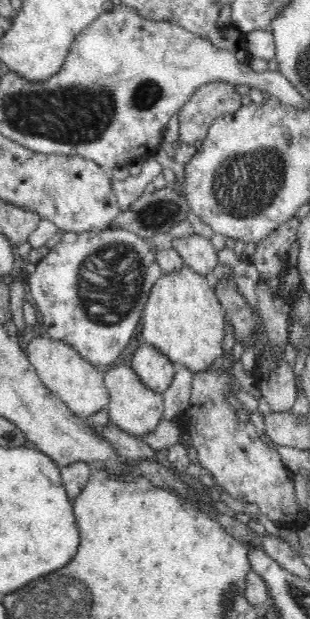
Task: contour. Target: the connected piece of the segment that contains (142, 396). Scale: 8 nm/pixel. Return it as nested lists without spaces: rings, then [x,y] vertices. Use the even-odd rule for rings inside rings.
[[[123,363],[108,367],[105,370],[104,386],[108,389],[109,400],[106,409],[110,424],[116,424],[120,427],[121,432],[137,437],[152,432],[158,426],[160,419],[163,418],[163,395],[142,383],[132,368]]]

